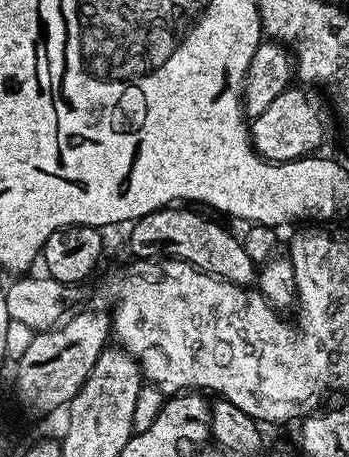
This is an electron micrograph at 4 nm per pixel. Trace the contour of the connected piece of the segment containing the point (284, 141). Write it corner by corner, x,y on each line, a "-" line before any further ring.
290,88
284,90
279,96
275,96
275,101
259,117
252,119
251,133
253,135
253,146
258,154
268,162
296,162
312,155
321,146
321,141
325,138
325,110
321,107
322,95
313,88

